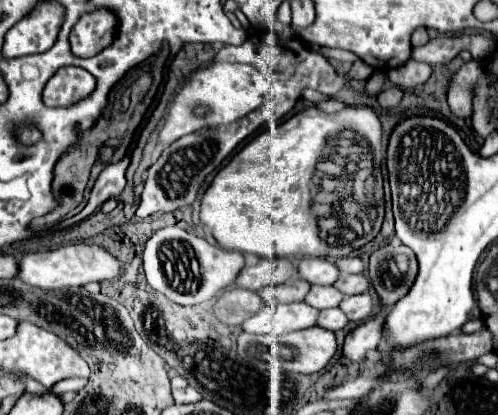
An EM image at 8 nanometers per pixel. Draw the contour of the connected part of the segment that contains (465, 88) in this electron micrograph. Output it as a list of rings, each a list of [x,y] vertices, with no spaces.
[[[470,60],[452,78],[452,84],[448,88],[448,106],[454,116],[470,118],[470,114],[472,114],[472,98],[470,96],[472,96],[472,88],[480,74],[482,74],[482,66],[476,60]]]

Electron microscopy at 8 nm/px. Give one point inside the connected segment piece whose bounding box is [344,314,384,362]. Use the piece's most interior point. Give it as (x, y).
(367, 336)

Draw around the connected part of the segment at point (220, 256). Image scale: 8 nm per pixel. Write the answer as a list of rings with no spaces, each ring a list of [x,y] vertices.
[[[178,226],[160,228],[152,234],[144,248],[144,272],[148,284],[182,306],[194,306],[218,296],[226,286],[230,286],[242,270],[242,254],[222,250],[208,244],[204,238],[190,234]]]

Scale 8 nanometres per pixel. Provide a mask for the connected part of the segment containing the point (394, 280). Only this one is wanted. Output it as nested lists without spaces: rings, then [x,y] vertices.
[[[388,244],[372,252],[370,256],[368,276],[378,296],[384,300],[386,310],[410,290],[416,272],[418,272],[416,256],[404,244],[400,246]]]

